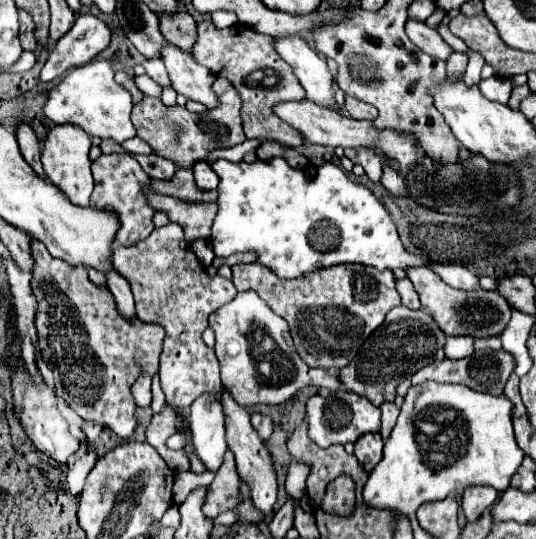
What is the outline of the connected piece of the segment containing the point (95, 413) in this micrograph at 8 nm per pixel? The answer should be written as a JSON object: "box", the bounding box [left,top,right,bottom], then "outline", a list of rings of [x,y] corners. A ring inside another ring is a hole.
{"box":[33,239,163,439],"outline":[[[33,239],[33,293],[39,301],[37,307],[37,335],[39,335],[39,349],[43,361],[51,367],[55,375],[55,389],[57,395],[65,399],[65,403],[83,419],[91,419],[103,427],[109,427],[115,431],[121,439],[129,439],[135,425],[135,401],[131,395],[131,385],[137,381],[141,371],[157,373],[159,369],[159,355],[163,347],[163,331],[157,325],[141,323],[135,319],[125,319],[115,305],[115,299],[109,289],[97,287],[89,281],[87,271],[73,271],[73,267],[67,267],[67,263],[61,263],[61,259],[53,259],[49,251],[45,251],[45,245],[37,243]]]}

